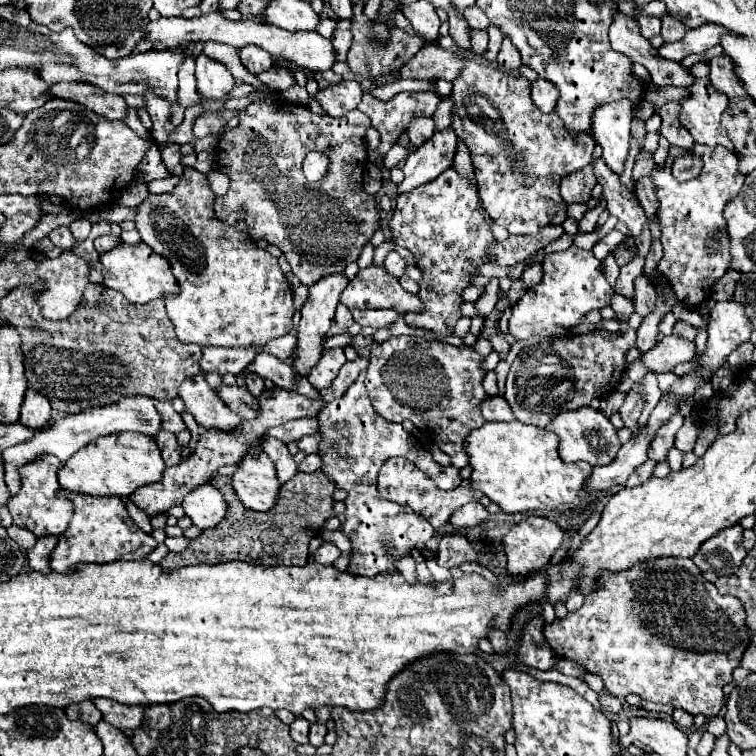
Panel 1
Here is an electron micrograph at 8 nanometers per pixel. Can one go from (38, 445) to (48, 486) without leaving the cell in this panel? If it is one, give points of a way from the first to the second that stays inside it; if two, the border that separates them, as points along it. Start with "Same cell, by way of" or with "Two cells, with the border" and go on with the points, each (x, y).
Two cells, with the border (21, 489), (19, 470), (22, 468), (22, 465), (29, 464), (29, 462), (38, 460), (46, 455), (56, 456), (56, 459), (63, 463)

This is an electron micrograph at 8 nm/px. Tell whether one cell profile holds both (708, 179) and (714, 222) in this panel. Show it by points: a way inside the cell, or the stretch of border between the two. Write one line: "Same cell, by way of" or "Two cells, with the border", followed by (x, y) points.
Same cell, by way of (709, 219)

